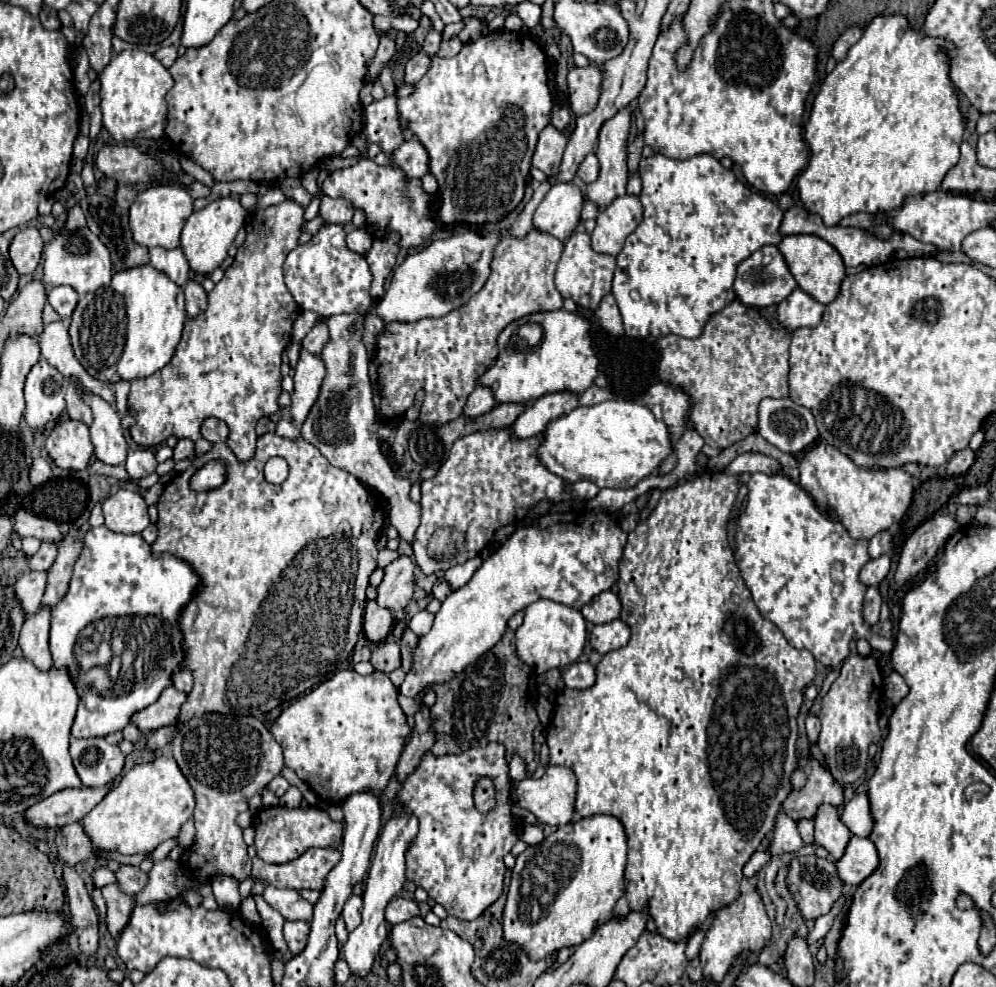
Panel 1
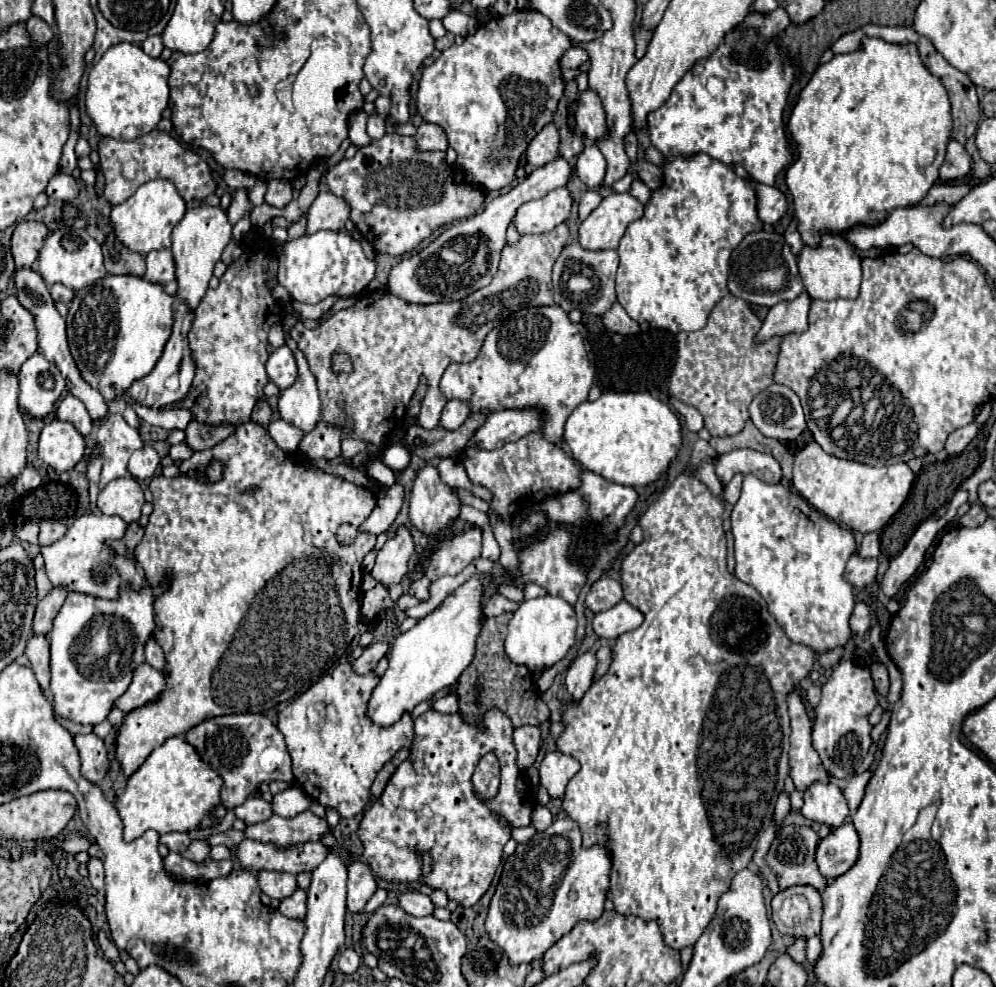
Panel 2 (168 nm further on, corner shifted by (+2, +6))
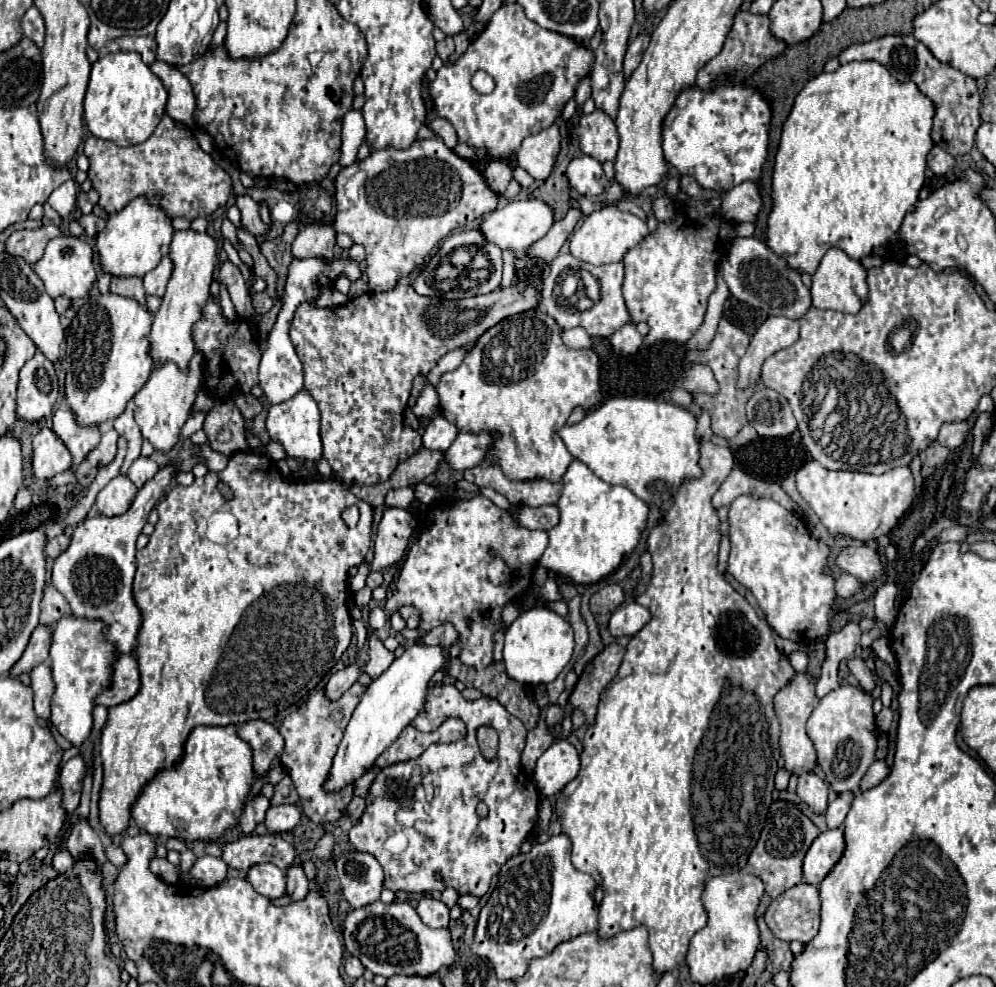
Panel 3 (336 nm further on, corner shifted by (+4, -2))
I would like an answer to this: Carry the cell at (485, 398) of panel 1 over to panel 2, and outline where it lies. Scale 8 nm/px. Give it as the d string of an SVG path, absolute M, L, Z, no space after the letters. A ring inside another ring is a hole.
M449 400L441 414L439 426L443 426L445 430L455 430L469 418L469 414L471 414L471 408L465 400Z

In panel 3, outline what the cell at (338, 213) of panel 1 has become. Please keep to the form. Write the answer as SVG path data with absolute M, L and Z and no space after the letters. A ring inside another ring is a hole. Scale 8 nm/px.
M327 224L305 226L293 242L293 258L303 260L305 256L321 256L321 260L333 260L335 230Z

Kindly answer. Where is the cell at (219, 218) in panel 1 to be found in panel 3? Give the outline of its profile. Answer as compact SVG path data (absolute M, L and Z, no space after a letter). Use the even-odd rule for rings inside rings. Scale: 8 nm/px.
M183 230L173 234L169 256L173 260L173 276L167 284L167 292L163 296L159 312L153 316L151 326L151 346L149 356L155 366L165 362L175 362L183 372L189 370L189 360L195 356L197 346L193 342L193 324L201 320L201 312L209 300L209 286L213 280L213 270L217 262L217 240L207 232Z

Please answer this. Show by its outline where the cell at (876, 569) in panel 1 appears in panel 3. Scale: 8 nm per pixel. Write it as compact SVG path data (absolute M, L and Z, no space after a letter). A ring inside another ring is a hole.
M843 572L843 574L837 578L837 582L835 582L837 596L841 596L841 598L851 598L851 596L855 596L855 594L859 592L859 588L861 588L859 580L857 580L855 576L851 576L851 574L845 574L845 572Z

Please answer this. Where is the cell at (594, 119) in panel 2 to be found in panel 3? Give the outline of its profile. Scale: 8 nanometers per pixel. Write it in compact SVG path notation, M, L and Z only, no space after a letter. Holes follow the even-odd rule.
M601 110L581 116L579 126L579 148L583 154L593 156L599 162L615 160L619 150L619 136L615 122Z

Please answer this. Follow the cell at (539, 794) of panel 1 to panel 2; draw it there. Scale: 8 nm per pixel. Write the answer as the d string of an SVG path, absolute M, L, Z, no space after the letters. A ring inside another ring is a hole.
M551 752L543 758L539 774L541 784L547 788L551 798L563 798L567 782L579 772L579 762L561 752Z

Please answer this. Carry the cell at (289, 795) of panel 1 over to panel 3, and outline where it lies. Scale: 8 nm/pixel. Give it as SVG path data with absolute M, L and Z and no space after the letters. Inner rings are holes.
M293 804L271 806L265 814L265 826L273 834L283 834L283 832L291 832L299 824L299 818L301 818L301 812Z

